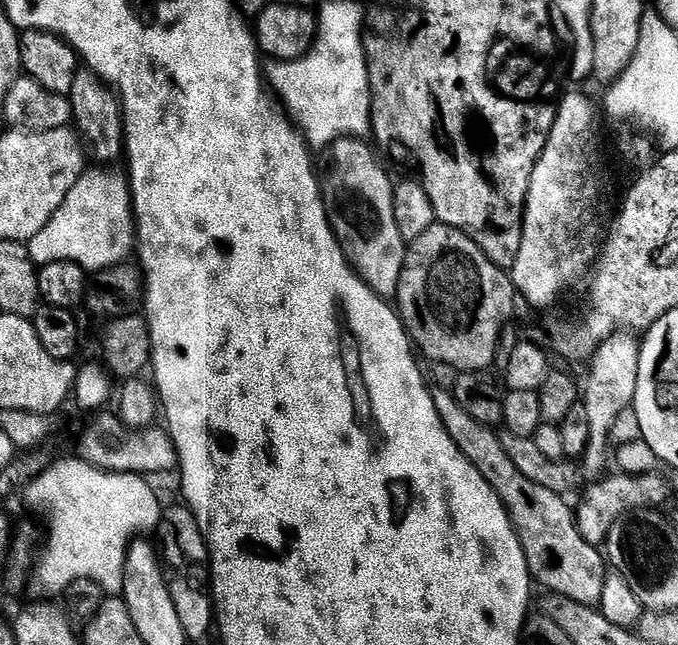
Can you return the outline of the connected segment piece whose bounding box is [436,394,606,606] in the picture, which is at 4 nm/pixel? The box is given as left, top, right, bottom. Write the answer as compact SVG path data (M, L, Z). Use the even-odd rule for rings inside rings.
M442 394L436 396L436 409L444 423L444 429L450 434L460 449L464 451L465 456L485 474L490 474L490 483L497 492L500 493L501 500L510 509L510 515L518 525L518 535L523 543L524 551L528 554L528 567L531 568L533 577L540 580L548 588L553 588L556 596L565 596L567 600L574 601L575 604L587 604L589 606L599 605L603 594L603 582L606 571L606 560L602 555L601 549L585 542L582 534L579 532L573 517L567 516L568 508L563 504L561 497L550 489L543 488L534 482L527 480L516 468L503 449L499 435L494 431L490 432L479 420L471 417L463 409L463 406L455 399L452 394Z

